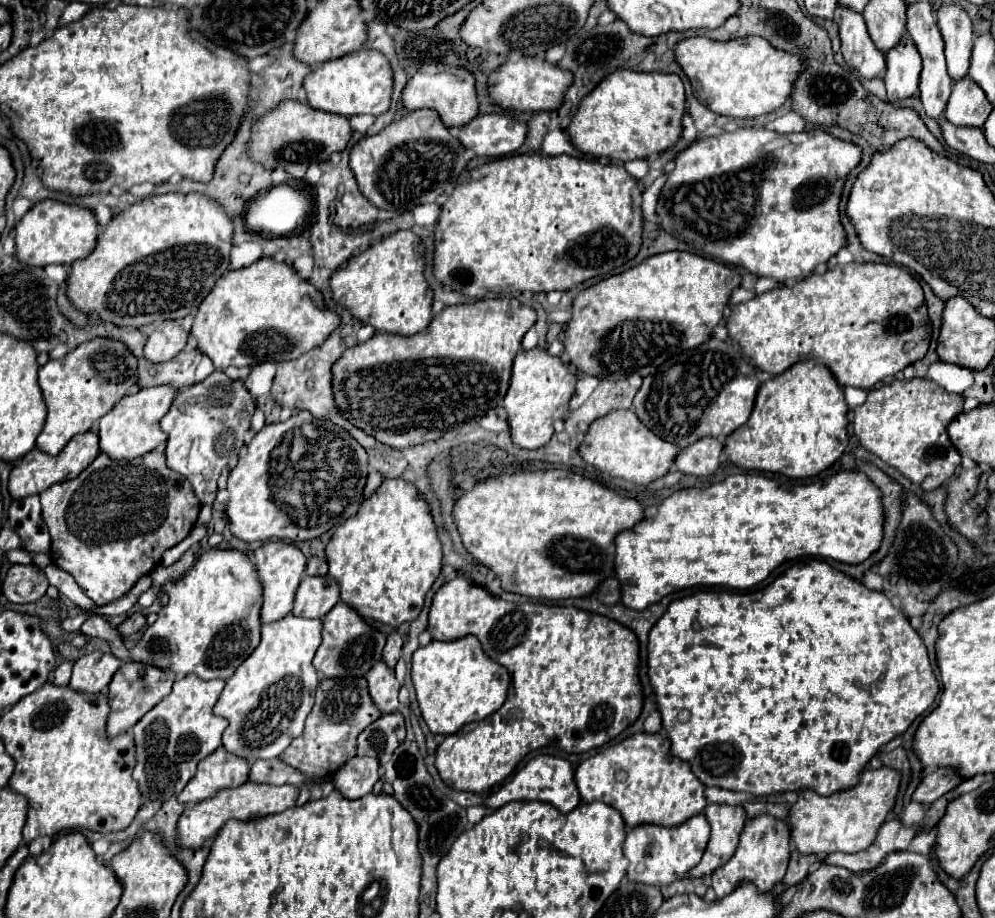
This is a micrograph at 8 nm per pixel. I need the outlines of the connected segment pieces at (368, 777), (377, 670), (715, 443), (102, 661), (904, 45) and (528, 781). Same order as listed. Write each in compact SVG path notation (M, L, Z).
M352 757L340 771L336 771L334 787L348 799L360 799L368 795L378 781L378 759Z
M380 661L368 671L366 679L368 679L368 693L372 695L372 701L376 703L380 713L396 713L400 683L394 677L394 669L386 667Z
M702 437L688 449L680 451L674 459L674 465L678 471L688 473L688 475L710 475L718 469L720 465L720 453L724 445L716 437Z
M92 651L90 655L84 655L74 663L68 687L80 693L100 693L108 687L118 667L120 661L114 655Z
M912 39L900 41L886 55L886 73L884 83L888 89L888 101L902 101L908 97L916 97L920 83L922 59Z
M538 755L538 757L530 759L516 775L512 775L512 779L508 783L504 783L498 791L490 793L482 805L494 811L510 801L544 801L544 803L554 805L562 813L576 809L580 803L580 793L576 791L574 771L572 771L570 763L566 759L552 757L552 755Z

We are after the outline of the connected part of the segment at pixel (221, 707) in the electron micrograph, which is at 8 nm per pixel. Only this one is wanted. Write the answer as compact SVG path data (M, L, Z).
M286 615L276 623L268 623L262 627L260 645L254 653L236 669L236 673L226 681L226 687L214 705L214 715L220 715L228 721L228 727L222 735L222 745L232 755L240 755L248 761L248 765L258 759L276 759L292 739L300 737L304 731L306 715L314 705L314 693L318 687L318 675L312 667L312 657L322 643L320 637L322 621L318 619L302 619L294 615Z

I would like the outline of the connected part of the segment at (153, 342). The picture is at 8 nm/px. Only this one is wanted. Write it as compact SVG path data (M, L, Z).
M174 321L156 323L144 345L144 357L152 363L162 363L178 355L188 341L188 333L180 329Z

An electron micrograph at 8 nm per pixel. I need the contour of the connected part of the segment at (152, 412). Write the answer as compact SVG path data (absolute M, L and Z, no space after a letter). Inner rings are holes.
M170 385L148 387L140 389L134 395L126 395L98 421L98 437L100 437L100 451L106 453L110 459L134 459L140 457L166 441L166 435L160 431L158 421L164 417L172 405L176 389Z

